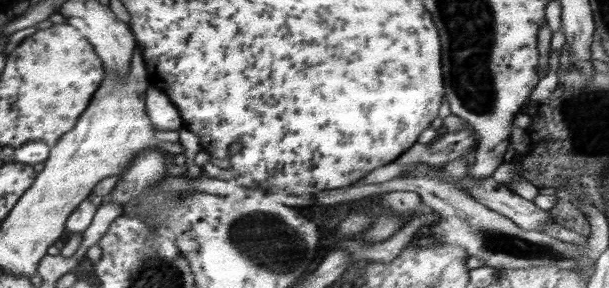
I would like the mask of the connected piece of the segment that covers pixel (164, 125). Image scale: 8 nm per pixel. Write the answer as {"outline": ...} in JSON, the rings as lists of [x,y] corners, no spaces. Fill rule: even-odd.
{"outline":[[[149,87],[146,93],[146,113],[155,130],[177,130],[183,124],[175,104],[157,88]]]}

